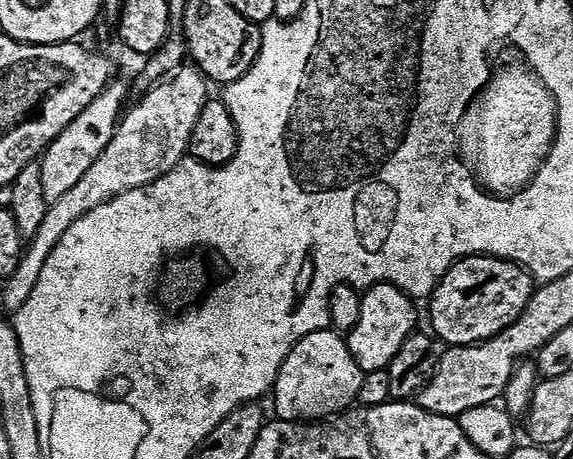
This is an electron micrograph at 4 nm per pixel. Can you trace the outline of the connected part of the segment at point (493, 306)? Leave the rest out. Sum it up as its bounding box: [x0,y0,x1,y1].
[429,256,536,346]

